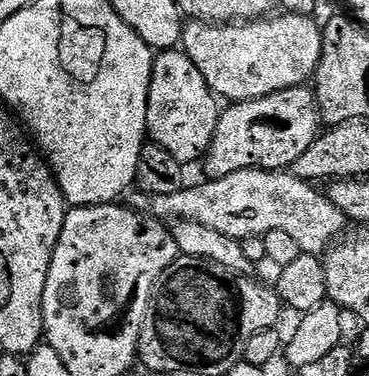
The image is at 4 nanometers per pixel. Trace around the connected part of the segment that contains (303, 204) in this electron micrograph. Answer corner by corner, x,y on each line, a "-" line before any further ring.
247,169
246,171
238,171
234,175
208,179
205,182
205,185
189,184
173,195
150,195
136,189
129,192
124,201
127,208
136,213
144,213
156,220
202,223
202,227
222,231
222,235
234,237
239,242
246,240
247,237
264,238
270,231
286,231
286,235
291,235
298,242
301,254
304,255
320,252
323,254
341,236
339,233
343,231
344,225
346,226
344,212
327,195
321,190
319,193
316,190
319,188
315,184
298,179
290,171

